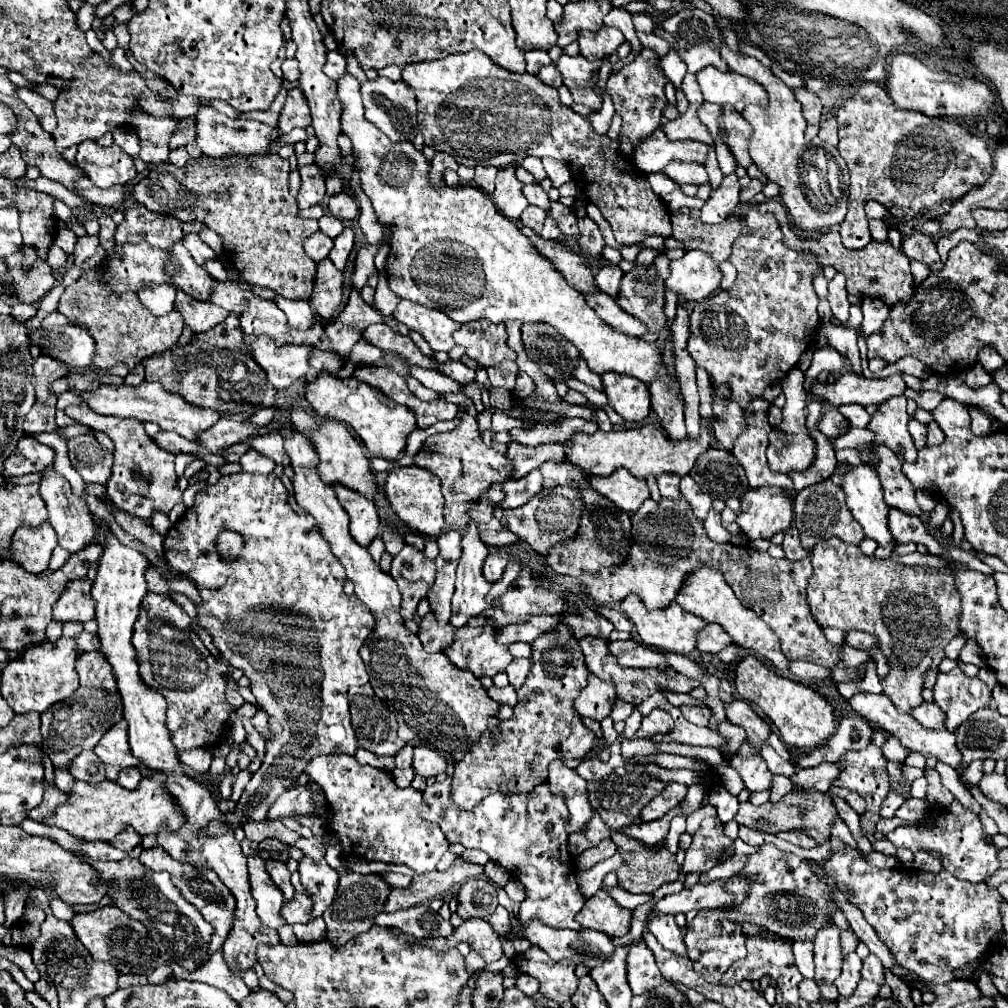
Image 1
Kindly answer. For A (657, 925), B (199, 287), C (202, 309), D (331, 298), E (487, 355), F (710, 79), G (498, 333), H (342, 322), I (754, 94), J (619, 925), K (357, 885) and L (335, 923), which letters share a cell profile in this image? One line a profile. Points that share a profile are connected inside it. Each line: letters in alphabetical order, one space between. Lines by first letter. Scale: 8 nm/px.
A
B
C
D
E G
F I
H
J
K L

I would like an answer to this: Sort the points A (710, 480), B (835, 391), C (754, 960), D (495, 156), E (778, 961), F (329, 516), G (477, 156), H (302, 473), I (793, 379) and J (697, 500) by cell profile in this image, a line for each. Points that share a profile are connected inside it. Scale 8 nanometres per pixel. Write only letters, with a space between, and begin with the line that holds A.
A
B
C E
D G
F H
I
J

